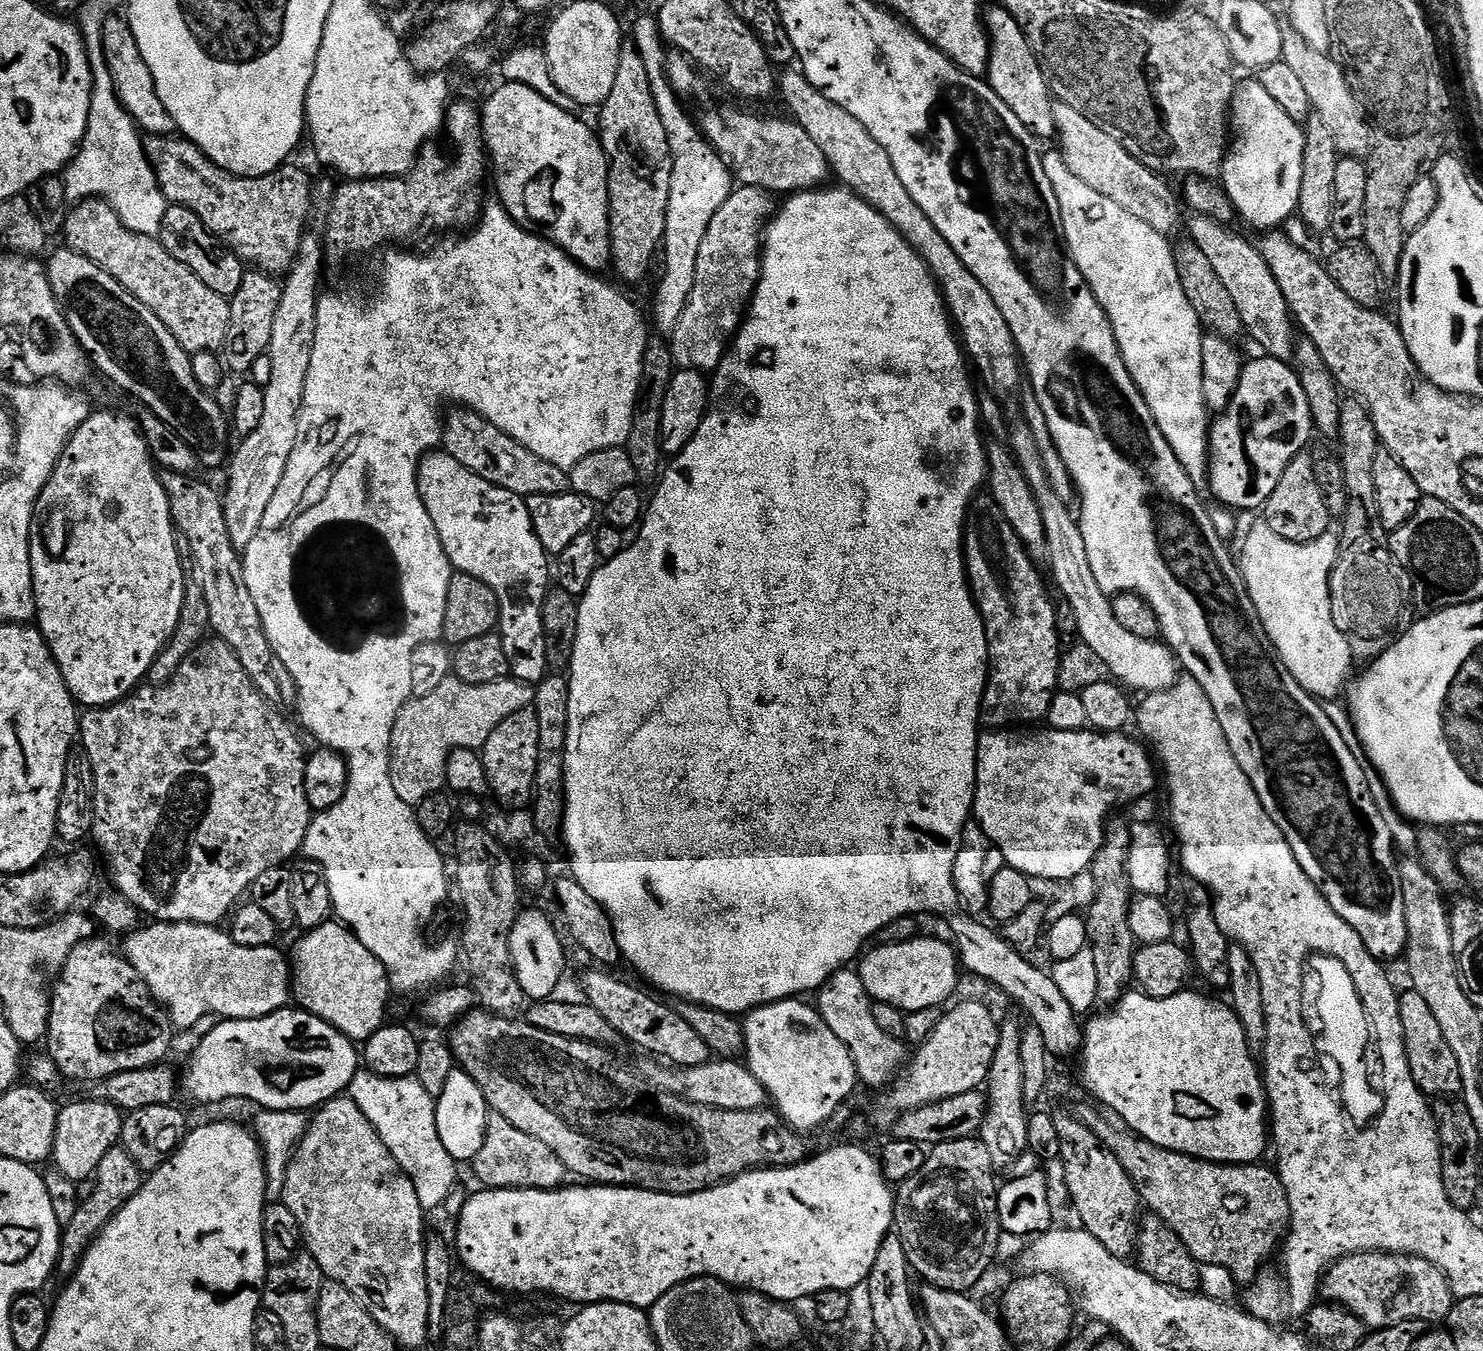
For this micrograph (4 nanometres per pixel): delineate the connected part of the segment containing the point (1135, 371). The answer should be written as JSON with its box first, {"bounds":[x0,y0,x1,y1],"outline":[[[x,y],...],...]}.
{"bounds":[1043,151,1210,489],"outline":[[[1045,151],[1043,158],[1046,178],[1050,178],[1050,186],[1054,186],[1054,194],[1058,198],[1068,252],[1074,258],[1078,270],[1082,270],[1082,278],[1086,278],[1090,290],[1094,290],[1098,302],[1106,310],[1114,338],[1118,342],[1118,350],[1138,390],[1142,390],[1150,412],[1158,422],[1158,428],[1162,434],[1166,434],[1170,450],[1178,454],[1178,462],[1182,462],[1186,474],[1190,474],[1190,482],[1194,482],[1196,488],[1207,489],[1210,409],[1204,403],[1202,390],[1202,342],[1205,333],[1190,298],[1186,298],[1186,290],[1182,290],[1176,252],[1168,245],[1169,237],[1146,226],[1142,218],[1134,218],[1134,214],[1122,210],[1122,206],[1106,198],[1106,194],[1098,194],[1094,186],[1086,186],[1086,182],[1082,182],[1082,178],[1075,176],[1065,164],[1059,151]]]}

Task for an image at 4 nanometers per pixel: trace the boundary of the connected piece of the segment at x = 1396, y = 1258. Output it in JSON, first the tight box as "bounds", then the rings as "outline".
{"bounds":[1322,1252,1454,1330],"outline":[[[1355,1252],[1353,1256],[1344,1256],[1332,1264],[1332,1266],[1323,1273],[1322,1296],[1325,1301],[1334,1304],[1343,1304],[1344,1307],[1352,1311],[1355,1316],[1359,1317],[1359,1319],[1372,1330],[1389,1328],[1390,1326],[1401,1324],[1407,1320],[1431,1320],[1433,1322],[1439,1322],[1443,1320],[1446,1313],[1451,1312],[1454,1303],[1452,1287],[1448,1281],[1448,1276],[1443,1270],[1441,1270],[1441,1268],[1434,1266],[1434,1262],[1430,1262],[1426,1258],[1422,1258],[1421,1256],[1406,1256],[1402,1252]]]}

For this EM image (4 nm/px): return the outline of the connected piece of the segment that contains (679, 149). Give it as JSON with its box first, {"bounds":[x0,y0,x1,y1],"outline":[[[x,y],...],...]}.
{"bounds":[652,74,734,334],"outline":[[[658,74],[652,76],[652,93],[654,94],[654,102],[658,106],[658,114],[662,118],[662,126],[666,126],[666,138],[670,138],[670,150],[672,151],[672,177],[670,178],[670,202],[666,210],[666,230],[664,231],[664,242],[662,245],[662,260],[664,256],[664,281],[656,288],[656,297],[652,300],[652,316],[656,319],[656,324],[661,333],[671,334],[674,326],[678,326],[678,318],[682,318],[682,310],[686,310],[686,302],[690,298],[690,290],[694,290],[694,266],[698,266],[698,249],[702,247],[702,238],[706,238],[706,226],[710,226],[710,218],[714,218],[714,214],[718,214],[718,210],[722,210],[722,202],[726,202],[726,198],[730,198],[730,194],[734,191],[734,177],[732,170],[728,164],[712,148],[712,143],[705,138],[704,133],[700,131],[697,121],[691,120],[684,113],[681,97],[672,89],[672,83],[669,82],[667,75]]]}

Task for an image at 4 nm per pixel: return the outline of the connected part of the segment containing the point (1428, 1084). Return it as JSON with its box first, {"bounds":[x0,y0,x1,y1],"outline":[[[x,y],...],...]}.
{"bounds":[1400,990,1463,1098],"outline":[[[1415,990],[1401,991],[1400,1017],[1402,1018],[1402,1038],[1406,1046],[1406,1058],[1410,1066],[1410,1074],[1421,1092],[1429,1098],[1456,1098],[1463,1093],[1462,1074],[1458,1071],[1458,1057],[1450,1051],[1450,1045],[1442,1034],[1442,1026],[1438,1026],[1438,1018],[1427,1004],[1426,998]]]}

